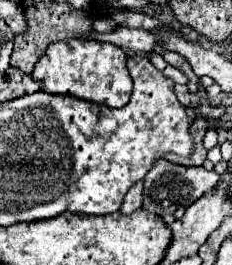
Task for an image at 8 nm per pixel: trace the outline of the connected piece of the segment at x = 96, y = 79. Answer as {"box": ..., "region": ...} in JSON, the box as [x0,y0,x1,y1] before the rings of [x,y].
{"box":[31,38,133,108],"region":[[[83,38],[53,42],[43,58],[39,58],[39,62],[35,64],[31,76],[43,82],[45,92],[69,94],[95,104],[105,104],[109,108],[125,106],[133,88],[131,76],[127,74],[127,54],[115,44]]]}

